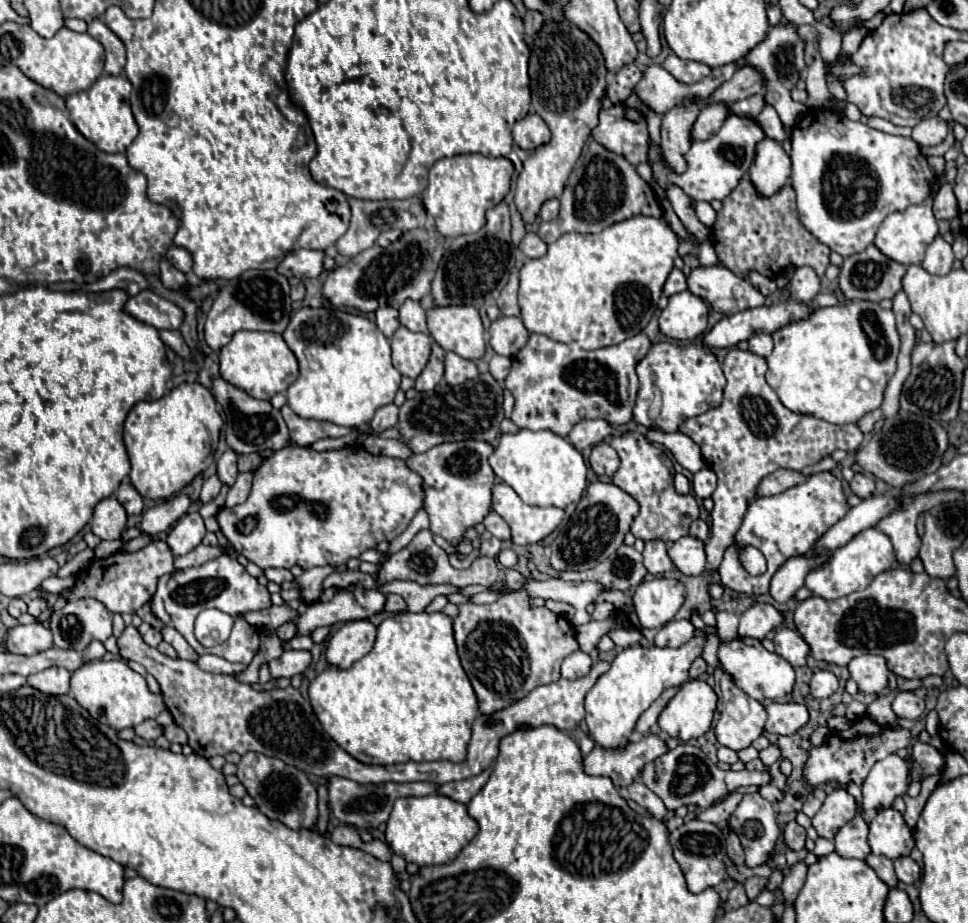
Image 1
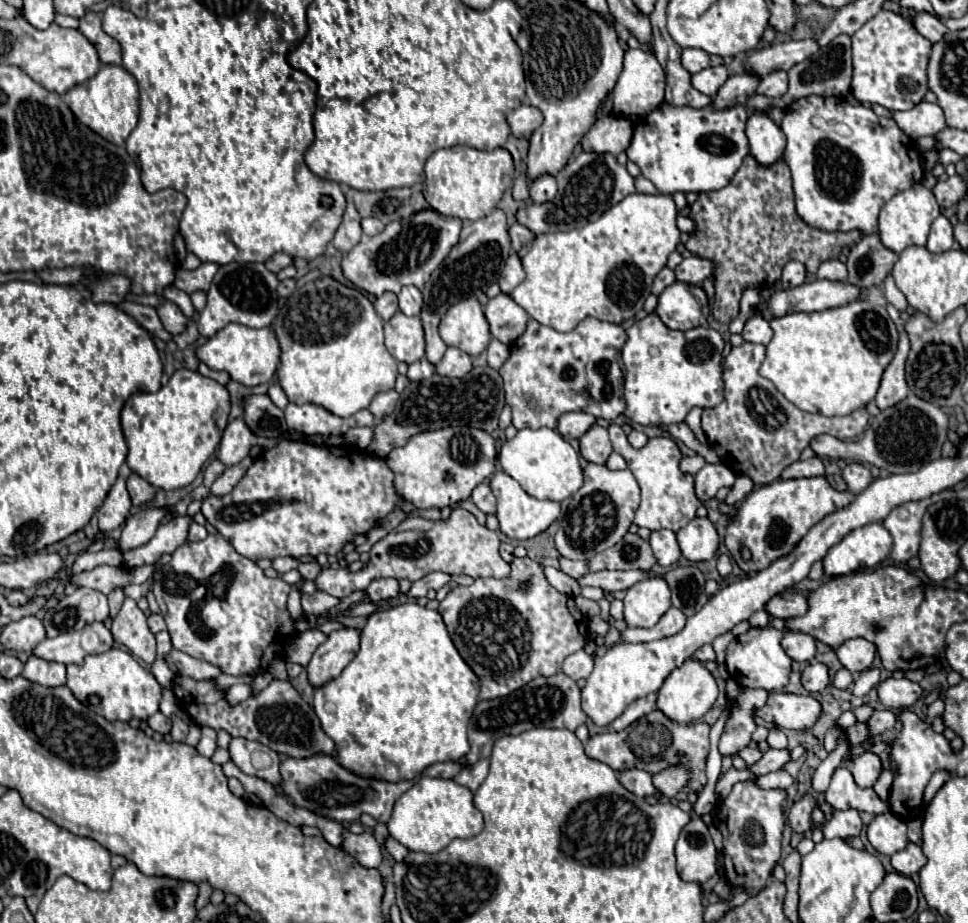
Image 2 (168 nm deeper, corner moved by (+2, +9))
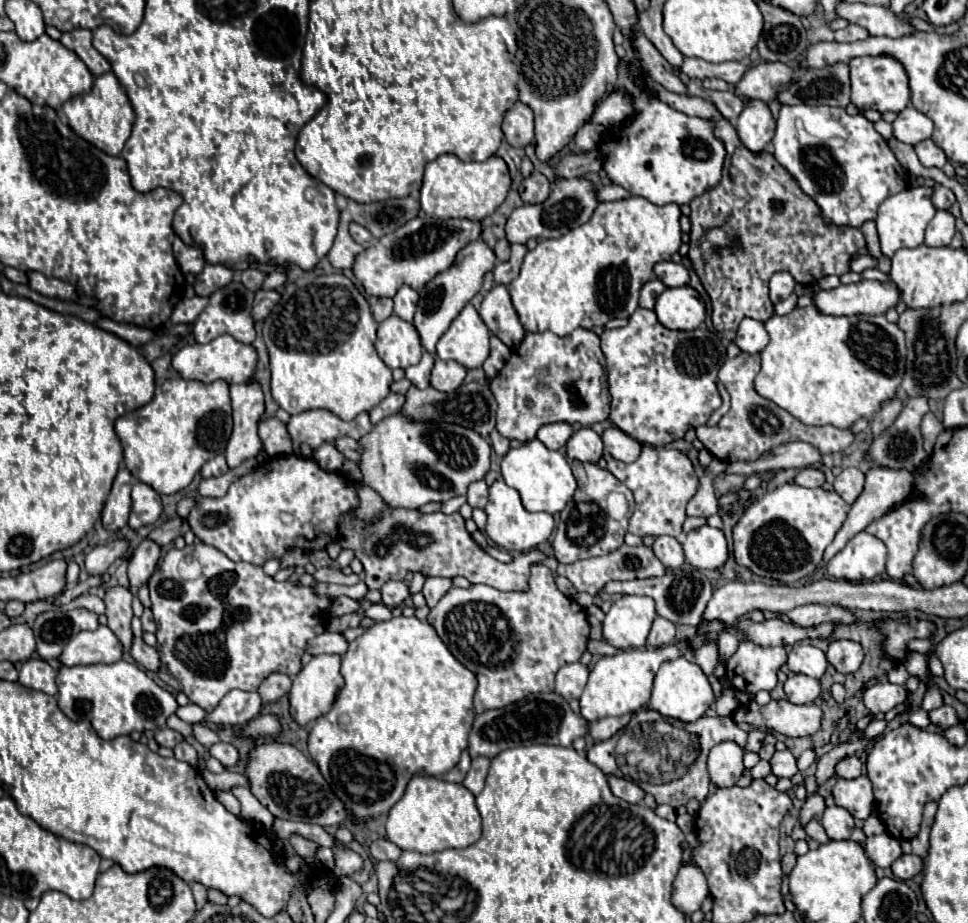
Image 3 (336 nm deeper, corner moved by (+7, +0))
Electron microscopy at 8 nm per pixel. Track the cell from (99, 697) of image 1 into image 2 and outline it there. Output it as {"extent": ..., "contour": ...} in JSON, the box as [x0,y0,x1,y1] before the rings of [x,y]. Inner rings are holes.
{"extent":[67,647,161,721],"contour":[[[117,647],[101,655],[89,655],[81,665],[67,665],[67,687],[85,707],[101,713],[107,721],[145,721],[155,711],[159,711],[161,685],[147,669],[137,663],[131,653]]]}

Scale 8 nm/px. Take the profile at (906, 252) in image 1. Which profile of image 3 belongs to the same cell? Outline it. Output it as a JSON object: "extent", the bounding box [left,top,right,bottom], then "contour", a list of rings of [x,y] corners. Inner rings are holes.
{"extent":[878,186,936,256],"contour":[[[910,186],[894,196],[888,196],[880,208],[878,208],[878,234],[880,234],[880,244],[882,244],[882,254],[884,256],[892,256],[896,250],[900,248],[914,248],[920,246],[924,242],[924,232],[926,226],[930,224],[930,220],[936,214],[936,208],[932,204],[932,194],[934,188],[932,186]]]}

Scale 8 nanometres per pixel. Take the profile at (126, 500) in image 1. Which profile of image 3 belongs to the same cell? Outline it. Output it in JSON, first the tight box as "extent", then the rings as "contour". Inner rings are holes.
{"extent":[128,482,162,530],"contour":[[[136,482],[132,488],[132,512],[128,526],[138,530],[142,526],[152,526],[162,514],[160,494],[144,482]]]}

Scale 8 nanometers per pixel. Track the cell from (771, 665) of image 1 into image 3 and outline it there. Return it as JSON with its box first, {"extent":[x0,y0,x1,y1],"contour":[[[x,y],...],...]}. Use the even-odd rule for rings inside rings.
{"extent":[726,640,786,696],"contour":[[[742,640],[736,654],[726,664],[726,678],[734,688],[754,696],[760,690],[770,692],[776,686],[776,672],[782,664],[786,664],[782,646],[764,648],[750,640]]]}

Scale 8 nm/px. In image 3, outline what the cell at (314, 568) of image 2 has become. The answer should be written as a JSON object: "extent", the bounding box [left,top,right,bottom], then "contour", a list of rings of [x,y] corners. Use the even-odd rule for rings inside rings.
{"extent":[314,568,360,586],"contour":[[[318,568],[316,572],[314,572],[314,578],[318,580],[318,582],[330,582],[330,584],[342,584],[342,586],[352,586],[352,584],[358,584],[360,582],[360,578],[358,578],[358,574],[342,574],[342,570],[338,570],[338,568]]]}

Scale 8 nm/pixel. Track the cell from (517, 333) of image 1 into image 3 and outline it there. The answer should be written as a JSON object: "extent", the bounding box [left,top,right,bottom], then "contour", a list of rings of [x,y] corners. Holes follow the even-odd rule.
{"extent":[478,284,526,350],"contour":[[[504,284],[492,286],[492,290],[484,296],[478,314],[482,316],[490,332],[496,334],[512,350],[524,340],[526,330],[518,320],[518,314],[510,302],[508,288]]]}

